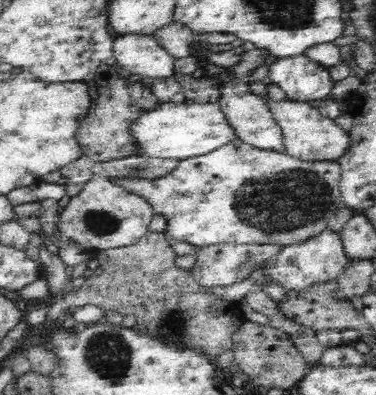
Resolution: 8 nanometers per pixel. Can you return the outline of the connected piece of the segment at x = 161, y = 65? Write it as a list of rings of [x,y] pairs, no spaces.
[[[120,35],[114,38],[114,60],[117,67],[128,75],[140,75],[148,79],[170,79],[174,77],[175,57],[170,55],[153,35]]]

